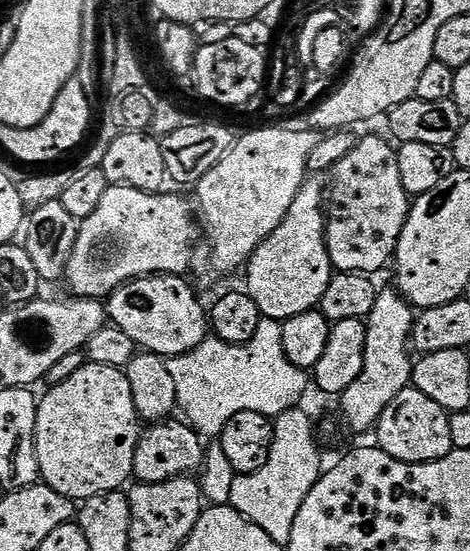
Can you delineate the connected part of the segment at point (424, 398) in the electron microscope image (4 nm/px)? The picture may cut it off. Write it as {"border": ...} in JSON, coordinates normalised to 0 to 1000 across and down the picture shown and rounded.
{"border":[[[874,702],[851,710],[851,717],[843,717],[843,724],[834,724],[834,731],[826,731],[813,748],[800,773],[802,806],[826,826],[870,844],[945,833],[945,826],[966,815],[955,766],[957,751],[936,739],[936,731],[919,731],[902,710]]]}

